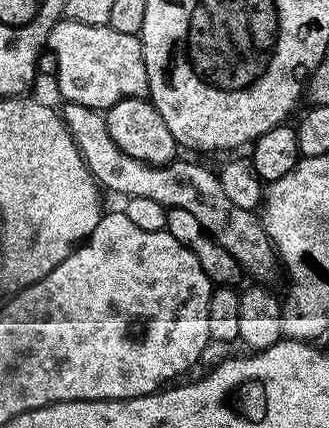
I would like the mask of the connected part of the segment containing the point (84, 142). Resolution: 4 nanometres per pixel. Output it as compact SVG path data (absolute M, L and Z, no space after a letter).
M64 102L62 108L64 125L72 133L88 170L105 191L124 194L125 199L147 196L166 208L186 208L186 212L191 212L198 224L202 224L205 232L222 244L234 260L238 260L241 271L247 277L249 274L253 283L272 284L276 270L278 274L278 259L270 236L264 231L263 221L253 211L238 208L238 204L231 202L226 192L222 192L220 179L213 171L211 174L206 167L183 160L171 162L169 166L151 166L142 160L134 160L134 156L126 156L126 152L110 140L103 113L73 102Z

